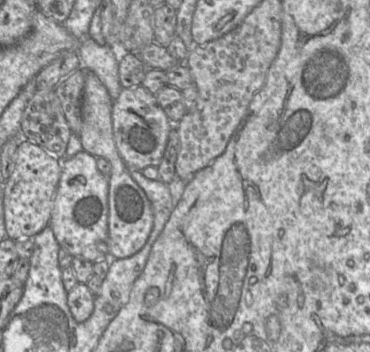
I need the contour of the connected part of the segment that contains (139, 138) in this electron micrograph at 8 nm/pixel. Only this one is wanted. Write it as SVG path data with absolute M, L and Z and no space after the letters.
M142 85L122 89L119 97L113 101L112 123L115 145L122 160L127 168L140 171L147 167L159 166L169 132L176 127L157 103L156 96Z

